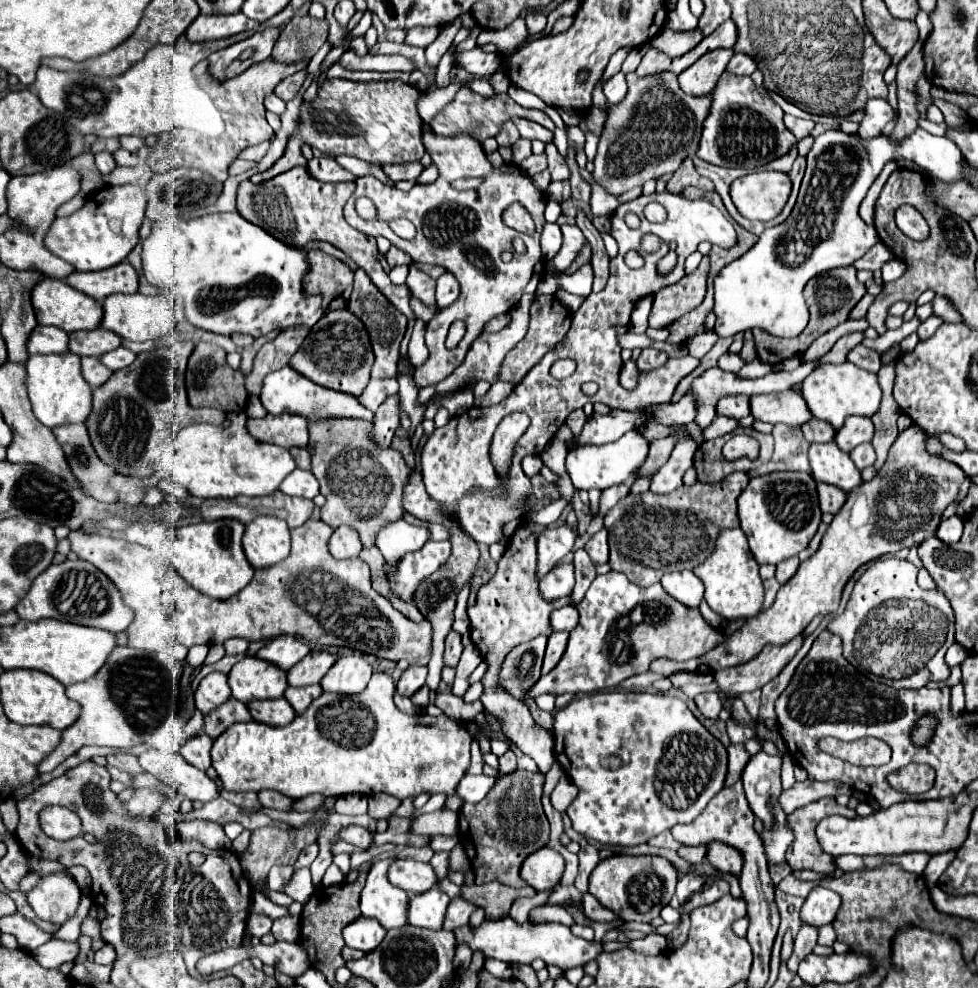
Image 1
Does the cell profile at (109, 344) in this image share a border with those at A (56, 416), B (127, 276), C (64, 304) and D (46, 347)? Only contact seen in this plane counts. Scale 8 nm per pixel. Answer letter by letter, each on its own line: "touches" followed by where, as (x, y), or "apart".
A: touches (74, 353)
B: apart
C: touches (84, 329)
D: touches (68, 341)

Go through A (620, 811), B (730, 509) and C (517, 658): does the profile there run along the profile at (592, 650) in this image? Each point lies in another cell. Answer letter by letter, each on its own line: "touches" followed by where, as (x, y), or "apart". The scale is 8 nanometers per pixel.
A: touches (595, 691)
B: touches (632, 581)
C: touches (533, 686)

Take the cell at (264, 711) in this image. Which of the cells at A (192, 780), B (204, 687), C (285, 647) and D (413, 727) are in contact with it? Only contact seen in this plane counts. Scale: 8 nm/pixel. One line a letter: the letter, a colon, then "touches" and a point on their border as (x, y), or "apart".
A: apart
B: apart
C: apart
D: touches (272, 725)

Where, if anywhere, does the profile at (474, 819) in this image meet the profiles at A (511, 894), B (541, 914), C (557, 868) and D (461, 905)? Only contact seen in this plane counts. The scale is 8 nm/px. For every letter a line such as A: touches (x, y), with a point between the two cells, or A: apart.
A: touches (501, 883)
B: apart
C: touches (522, 863)
D: apart

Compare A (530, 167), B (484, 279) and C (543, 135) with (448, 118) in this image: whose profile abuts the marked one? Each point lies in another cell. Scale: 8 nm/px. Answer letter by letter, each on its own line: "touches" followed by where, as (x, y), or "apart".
A: apart
B: touches (454, 134)
C: touches (528, 120)

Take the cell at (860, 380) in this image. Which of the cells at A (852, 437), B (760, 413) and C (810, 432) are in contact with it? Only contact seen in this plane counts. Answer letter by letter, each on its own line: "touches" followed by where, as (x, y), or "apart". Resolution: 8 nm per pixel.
A: touches (850, 416)
B: touches (806, 403)
C: touches (826, 422)

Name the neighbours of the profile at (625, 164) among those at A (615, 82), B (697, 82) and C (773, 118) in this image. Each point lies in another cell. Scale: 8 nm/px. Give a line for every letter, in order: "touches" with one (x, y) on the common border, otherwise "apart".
A: touches (626, 93)
B: touches (689, 94)
C: touches (703, 122)

